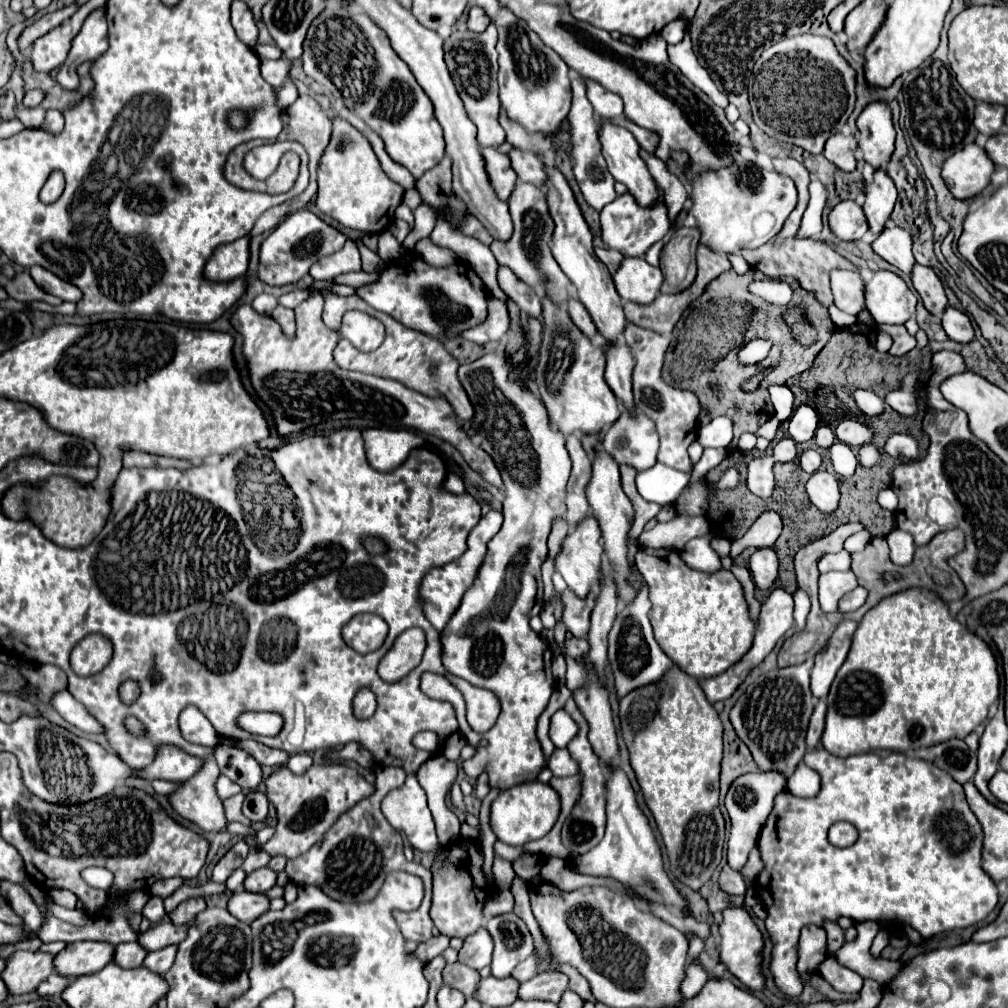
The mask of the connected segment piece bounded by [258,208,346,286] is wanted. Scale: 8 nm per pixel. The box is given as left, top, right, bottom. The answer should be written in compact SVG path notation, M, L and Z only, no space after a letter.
M302 208L290 214L260 246L260 266L258 276L272 286L284 286L292 284L300 278L304 278L310 270L310 266L322 258L338 252L346 242L346 236L322 222L314 212Z

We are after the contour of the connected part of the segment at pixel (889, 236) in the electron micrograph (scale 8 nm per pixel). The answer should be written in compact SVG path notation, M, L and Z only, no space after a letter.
M888 226L872 242L872 248L874 248L874 252L880 258L884 258L886 262L890 262L892 266L896 266L898 270L902 270L904 274L908 274L908 276L912 274L912 268L916 264L914 254L912 254L912 238L902 228Z

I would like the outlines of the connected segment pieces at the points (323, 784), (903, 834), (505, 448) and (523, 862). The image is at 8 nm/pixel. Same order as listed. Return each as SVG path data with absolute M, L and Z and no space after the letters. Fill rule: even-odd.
M314 764L304 774L294 774L286 766L280 766L264 780L264 784L268 788L268 798L278 810L276 832L264 846L258 846L252 836L246 836L244 840L250 844L252 850L260 848L268 850L270 856L284 854L288 858L298 858L306 854L316 842L322 840L322 836L334 826L334 822L344 812L348 812L360 800L370 798L374 794L374 784L366 782L362 774L344 764Z
M948 740L930 748L918 748L914 756L916 758L906 758L900 752L878 756L868 752L838 758L816 748L804 756L804 764L822 778L818 796L796 798L790 792L776 796L776 806L758 840L764 870L754 882L754 892L768 910L766 930L774 942L770 970L784 994L800 996L802 992L800 974L796 970L796 946L802 926L822 926L822 920L836 920L838 916L848 916L856 922L882 920L884 924L900 920L910 924L924 938L930 938L946 930L972 926L984 920L998 904L996 882L982 868L984 834L962 788L962 784L976 774L976 752L972 752L964 740ZM840 820L852 822L858 830L858 840L850 848L834 848L828 842L828 828ZM766 874L770 874L770 892L766 892Z
M502 350L494 354L486 354L476 362L462 364L458 368L458 378L464 386L464 390L470 396L470 402L474 404L474 418L478 420L476 432L484 438L482 450L486 450L492 460L496 462L504 486L506 486L506 498L504 498L504 524L500 532L488 542L488 556L480 566L478 578L474 586L464 594L460 608L448 622L448 628L442 632L442 662L448 672L468 680L472 686L486 688L496 694L500 700L500 716L496 724L484 732L478 734L470 728L466 722L466 704L454 704L456 718L462 736L470 746L476 746L476 754L462 762L462 770L466 776L476 780L480 772L488 772L488 784L490 788L508 790L522 782L532 782L538 778L538 774L546 768L546 756L542 752L542 746L536 738L536 720L548 706L548 700L554 692L556 678L552 676L552 650L548 642L536 634L528 620L542 610L542 596L538 592L538 578L540 578L540 566L548 556L546 540L552 530L552 522L566 512L566 480L570 476L570 456L564 448L564 436L562 432L556 432L550 428L546 408L540 404L540 400L524 386L514 384L508 380L508 364Z
M522 856L520 860L516 860L514 866L514 872L520 876L520 878L534 878L536 874L540 874L540 860L532 860L532 856Z

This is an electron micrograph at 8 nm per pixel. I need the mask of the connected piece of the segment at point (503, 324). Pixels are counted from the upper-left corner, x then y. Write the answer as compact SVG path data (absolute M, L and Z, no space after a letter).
M490 296L490 316L488 316L488 322L474 326L472 330L466 330L466 332L460 332L462 338L470 340L470 342L476 342L476 344L488 344L488 342L500 342L508 330L508 310L506 306Z

